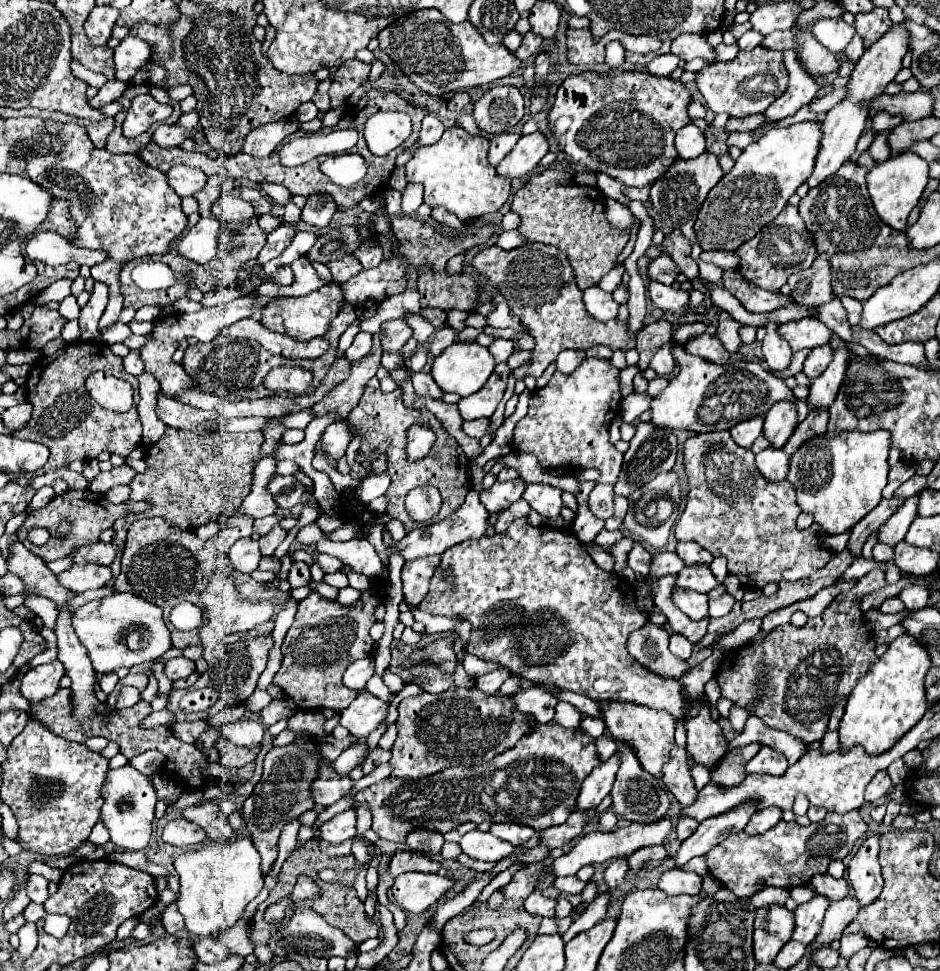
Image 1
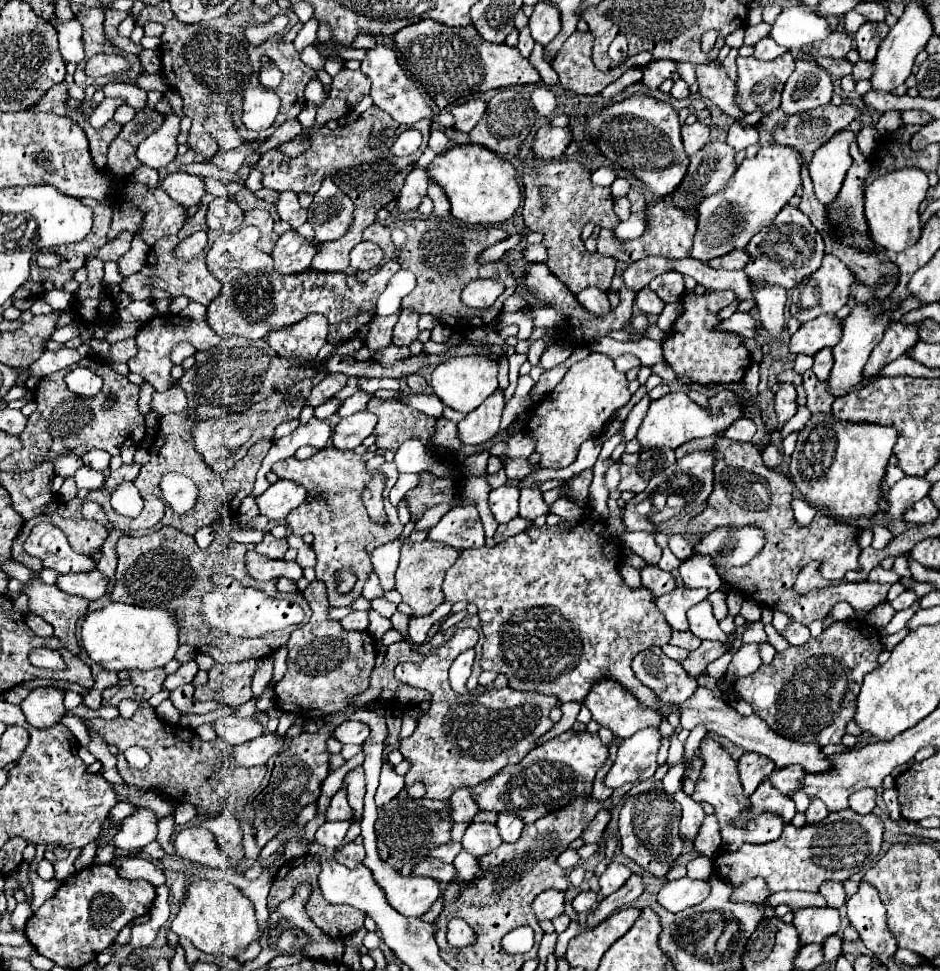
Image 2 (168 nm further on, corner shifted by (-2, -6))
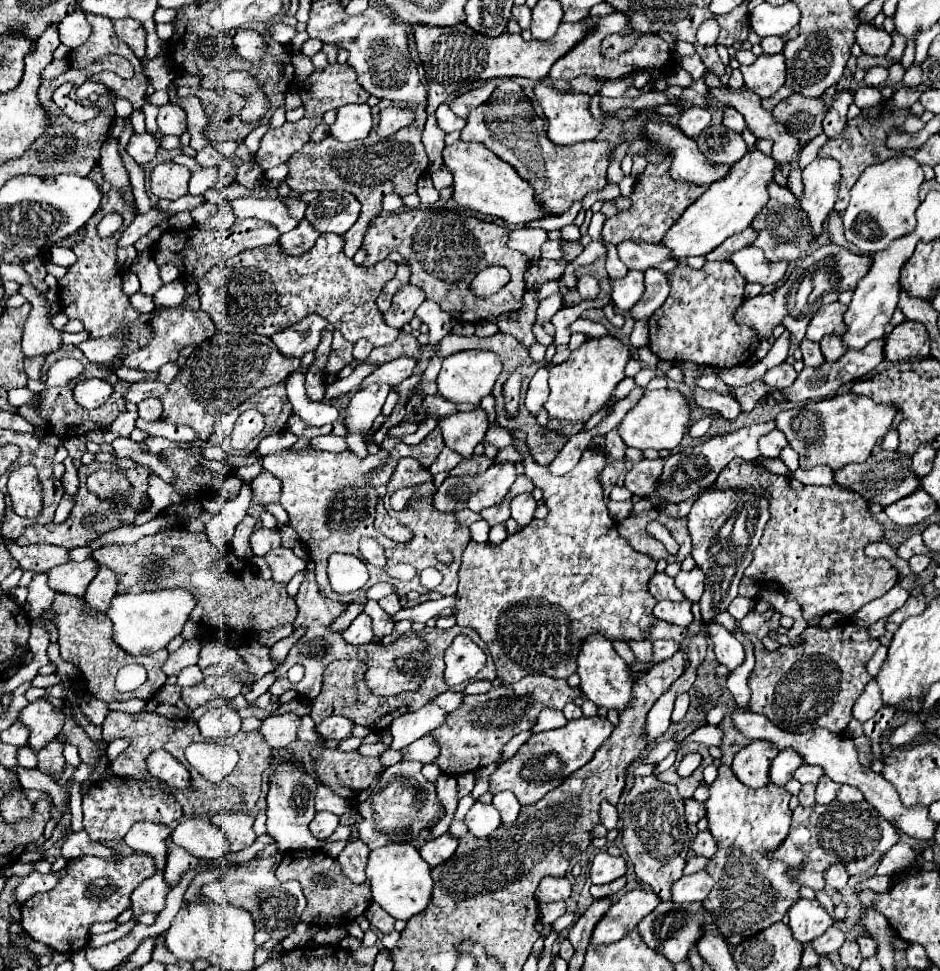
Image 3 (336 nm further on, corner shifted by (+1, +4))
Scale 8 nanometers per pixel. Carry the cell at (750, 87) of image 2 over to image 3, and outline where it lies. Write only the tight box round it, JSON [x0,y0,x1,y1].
[740,54,786,98]

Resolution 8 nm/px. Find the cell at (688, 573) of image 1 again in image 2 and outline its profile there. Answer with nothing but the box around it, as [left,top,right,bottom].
[655,582,709,630]

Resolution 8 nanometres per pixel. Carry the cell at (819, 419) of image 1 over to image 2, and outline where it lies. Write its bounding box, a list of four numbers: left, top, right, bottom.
[803,370,835,414]

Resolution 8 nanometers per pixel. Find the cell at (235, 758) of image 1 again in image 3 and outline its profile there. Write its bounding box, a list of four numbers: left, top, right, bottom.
[260,712,300,750]

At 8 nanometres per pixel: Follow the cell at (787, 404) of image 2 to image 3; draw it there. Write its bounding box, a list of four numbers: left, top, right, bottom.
[764,362,796,390]

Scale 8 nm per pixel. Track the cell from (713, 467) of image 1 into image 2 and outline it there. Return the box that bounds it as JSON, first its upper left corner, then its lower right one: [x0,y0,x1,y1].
[687,438,889,626]

